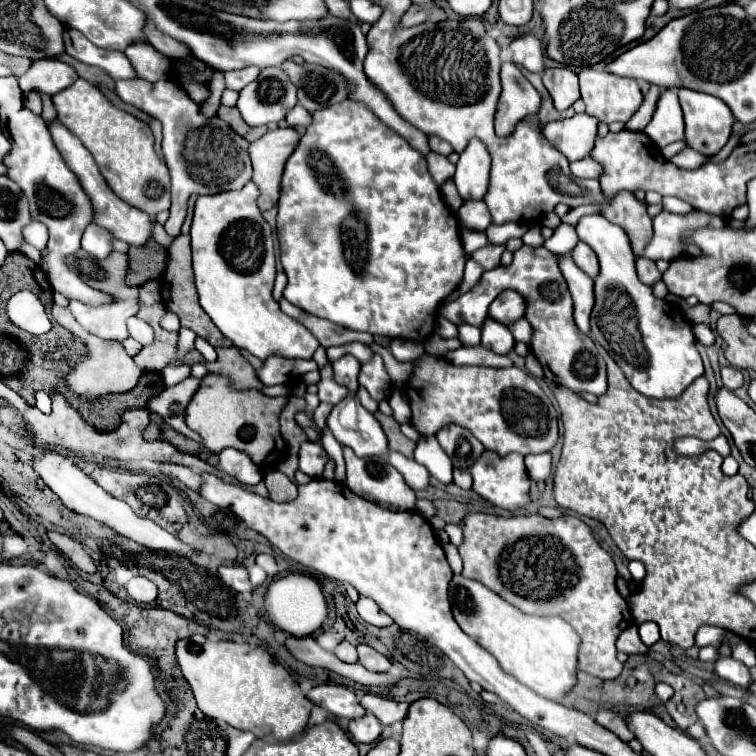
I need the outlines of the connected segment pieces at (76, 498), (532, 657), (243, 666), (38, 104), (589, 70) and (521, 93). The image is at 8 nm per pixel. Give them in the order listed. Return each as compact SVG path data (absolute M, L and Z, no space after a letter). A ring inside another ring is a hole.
M39 451L39 455L33 457L33 469L35 473L47 483L47 487L59 495L59 499L63 501L63 505L75 513L87 515L99 523L105 523L107 527L111 527L113 531L117 531L119 535L149 547L151 551L163 551L163 553L181 553L183 551L183 543L173 537L169 531L165 531L163 527L159 527L157 523L153 523L151 519L139 517L125 501L109 495L107 491L103 491L87 473L83 473L81 467L77 467L69 457L57 453L57 451Z
M463 575L453 577L449 599L459 627L489 651L509 675L553 701L561 701L571 691L577 679L577 653L581 639L569 623L561 617L525 615L485 585L465 579Z
M191 635L187 639L177 641L177 663L181 667L183 677L191 685L197 707L213 719L225 721L235 729L251 731L255 733L255 737L275 741L289 741L299 735L307 725L313 703L303 695L293 677L281 665L273 663L269 653L265 653L257 645L235 641L209 641L205 635Z
M31 91L27 94L25 94L24 105L28 109L33 111L33 113L35 113L36 115L41 115L42 109L43 109L43 104L42 104L42 99L37 92Z
M583 67L579 71L579 85L587 113L607 125L613 121L627 123L643 101L635 79L595 71L593 67Z
M503 63L501 85L503 91L495 113L495 131L497 135L505 137L515 129L515 123L519 123L519 119L539 111L541 97L515 63Z

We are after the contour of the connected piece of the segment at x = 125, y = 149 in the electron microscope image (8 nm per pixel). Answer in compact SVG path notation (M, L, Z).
M77 79L65 91L53 95L57 117L69 127L93 153L99 171L107 179L109 187L121 195L129 205L143 209L169 209L169 169L165 161L153 149L153 133L147 123L139 121L127 111L117 109L95 85L85 79Z

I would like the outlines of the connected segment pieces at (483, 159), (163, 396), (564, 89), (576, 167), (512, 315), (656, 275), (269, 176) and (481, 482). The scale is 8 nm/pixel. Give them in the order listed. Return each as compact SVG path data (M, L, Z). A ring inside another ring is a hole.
M471 139L461 153L453 179L463 201L481 201L485 197L489 189L489 151L479 139Z
M187 377L181 383L177 383L173 387L167 387L165 391L161 391L157 397L149 399L149 403L145 405L145 409L151 411L151 413L161 415L173 429L177 429L185 437L201 443L201 435L197 435L195 431L191 431L187 427L187 423L185 423L185 407L189 405L191 397L195 395L199 383L201 383L201 379Z
M555 67L543 71L543 83L553 97L553 103L559 111L571 107L579 99L577 75L567 67Z
M585 157L571 163L571 173L581 179L597 179L601 175L601 165L597 165L595 159Z
M507 289L491 303L489 315L503 325L511 325L525 315L525 299L517 291Z
M639 257L637 259L637 275L639 275L639 279L645 285L653 285L653 283L657 283L661 279L661 273L659 273L655 261L645 259L645 257Z
M293 127L267 131L261 139L253 141L249 147L249 155L253 161L253 183L261 189L259 209L269 211L279 203L281 191L281 175L285 169L285 161L295 151L301 133Z
M485 451L471 467L471 475L473 475L473 491L479 493L483 499L487 499L495 507L515 511L515 509L523 509L531 501L531 497L529 497L531 481L525 471L523 457L517 453L511 453L507 457L499 457L491 451Z

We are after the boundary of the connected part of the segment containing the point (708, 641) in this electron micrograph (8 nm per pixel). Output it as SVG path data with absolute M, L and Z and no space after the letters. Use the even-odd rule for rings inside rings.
M703 625L697 631L695 637L695 645L697 647L705 647L705 645L719 645L725 639L725 631L719 627L711 627L711 625Z

